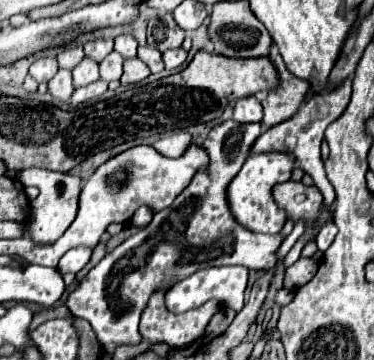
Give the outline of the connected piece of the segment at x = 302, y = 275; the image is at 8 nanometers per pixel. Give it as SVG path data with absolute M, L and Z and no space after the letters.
M299 258L287 272L283 280L283 288L293 292L295 288L307 284L317 272L317 260L315 258Z

